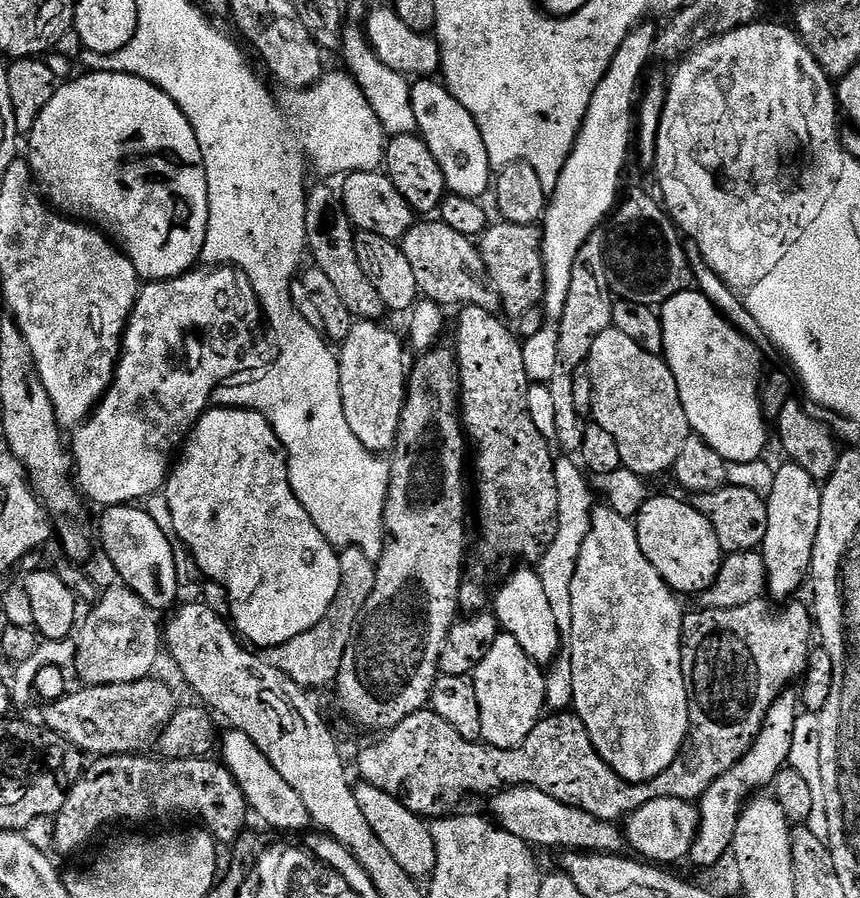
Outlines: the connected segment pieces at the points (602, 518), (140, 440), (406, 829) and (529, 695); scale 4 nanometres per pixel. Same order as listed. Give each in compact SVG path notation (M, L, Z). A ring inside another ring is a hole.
M607 506L593 507L587 521L587 531L579 541L580 553L570 568L568 590L566 593L566 609L568 608L568 687L572 689L571 711L576 715L588 735L594 750L603 758L620 777L629 782L648 780L676 763L676 753L682 743L682 701L684 700L684 681L680 679L680 653L678 651L678 621L682 611L676 605L677 593L669 588L668 583L650 566L646 554L642 554L642 546L638 546L635 523L629 517L618 514Z
M212 266L208 272L193 270L185 272L182 276L175 276L172 280L158 280L148 282L139 289L135 303L131 311L127 314L127 321L123 326L122 343L118 348L118 359L115 361L116 373L112 376L112 385L104 392L104 397L100 400L100 405L92 412L92 417L85 424L80 424L76 428L76 433L72 436L72 448L70 444L70 460L74 465L74 480L78 485L79 491L84 492L92 500L97 500L100 506L111 506L113 504L126 504L139 501L139 496L151 486L156 480L156 475L160 472L160 467L164 464L164 443L172 436L172 431L176 428L176 423L180 420L180 415L184 412L184 407L188 404L188 399L199 390L200 384L207 380L216 380L219 376L232 378L240 368L240 363L251 354L256 348L256 331L262 324L262 309L259 300L256 299L252 283L249 282L246 273L241 272L231 266Z
M357 783L354 791L358 810L362 810L363 817L370 824L370 830L378 834L378 842L382 842L386 850L390 850L394 862L398 862L398 866L402 866L402 870L406 870L406 874L414 878L427 877L434 863L429 825L415 812L411 812L401 800L378 790L373 784Z
M497 634L484 648L470 672L472 694L476 699L478 736L492 747L506 746L515 734L532 727L536 713L536 668L537 665L507 634Z

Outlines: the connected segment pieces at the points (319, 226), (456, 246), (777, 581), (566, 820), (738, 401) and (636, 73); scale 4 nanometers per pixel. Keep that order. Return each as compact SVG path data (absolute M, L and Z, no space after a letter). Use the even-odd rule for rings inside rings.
M316 184L307 189L306 207L304 210L304 233L308 239L306 245L310 253L311 263L330 278L330 283L335 286L342 302L346 302L346 310L353 317L363 320L379 321L380 315L385 315L386 309L382 298L378 298L378 290L374 290L374 284L366 274L362 274L362 266L358 266L358 254L354 250L356 232L352 223L348 221L340 207L339 201L333 198L334 192L324 184Z
M428 218L425 224L413 223L405 234L402 247L406 262L414 272L414 282L419 295L425 300L433 300L439 306L447 300L460 300L464 304L473 304L487 312L496 312L500 298L492 287L488 277L488 268L480 256L477 245L458 230L450 230L438 218Z
M784 462L780 469L773 471L766 489L762 557L767 594L788 596L799 586L803 576L805 579L812 562L812 543L819 519L817 481L812 480L802 466Z
M529 784L505 786L492 798L491 815L495 823L504 831L514 834L514 838L522 838L529 846L538 844L542 848L614 853L619 853L625 847L626 841L613 823L601 820L594 814L586 814L586 810L566 806L566 802L558 802L558 798L550 798L550 794L542 794L542 790L531 788Z
M685 290L678 292L673 296L669 297L668 300L664 301L662 307L659 309L658 315L661 324L661 334L663 336L663 351L662 356L666 361L669 371L672 372L672 383L674 389L678 394L680 399L680 405L684 411L683 419L686 421L695 435L701 436L704 441L706 441L710 447L713 448L720 457L726 462L731 462L734 464L746 464L751 462L756 462L761 459L760 456L764 452L764 416L765 413L762 411L762 405L760 402L760 397L758 395L758 383L756 384L756 371L760 368L760 352L703 296L700 292L692 292L693 290Z
M648 21L633 25L619 44L605 74L597 82L571 151L565 158L564 168L555 177L556 188L546 200L540 242L540 252L544 255L542 303L545 314L552 318L558 318L563 312L570 270L581 251L580 246L618 202L616 190L620 186L620 172L626 160L627 140L632 134L632 102L638 98L635 94L636 82L648 60L653 59L652 43L658 31L657 25Z

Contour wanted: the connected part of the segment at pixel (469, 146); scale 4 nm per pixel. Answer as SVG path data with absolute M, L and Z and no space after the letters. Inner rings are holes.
M420 78L411 85L409 104L413 108L418 135L433 155L445 189L451 195L479 201L487 188L489 191L494 169L488 162L485 146L470 112L449 94L443 83L436 82L432 78Z

